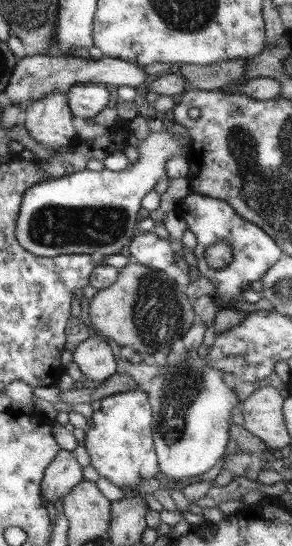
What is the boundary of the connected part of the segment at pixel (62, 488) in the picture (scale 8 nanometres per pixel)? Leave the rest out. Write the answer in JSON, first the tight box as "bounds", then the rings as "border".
{"bounds":[42,450,83,506],"border":[[[62,450],[46,467],[42,482],[42,504],[47,506],[64,498],[79,482],[83,481],[83,467],[69,450]]]}

